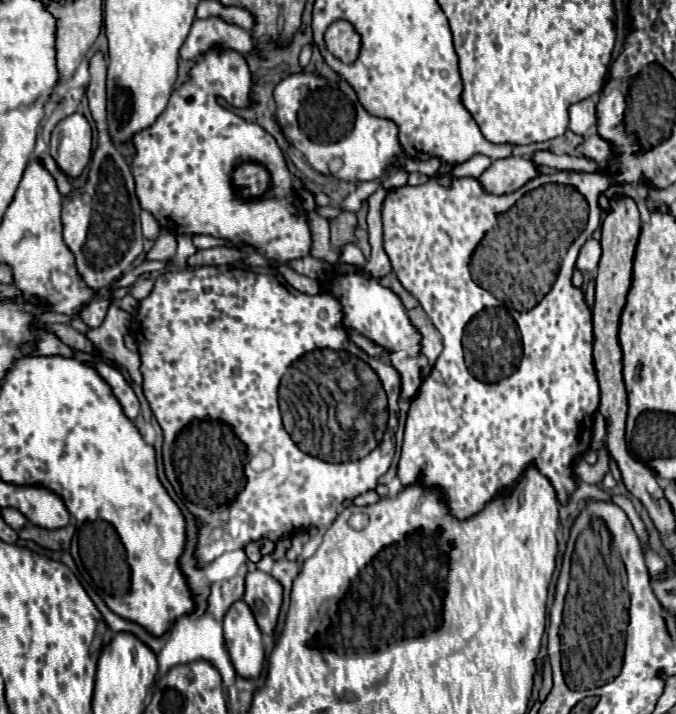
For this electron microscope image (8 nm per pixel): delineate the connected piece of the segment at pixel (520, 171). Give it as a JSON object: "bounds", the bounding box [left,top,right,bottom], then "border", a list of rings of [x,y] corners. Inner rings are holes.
{"bounds":[477,156,539,194],"border":[[[509,156],[493,162],[477,180],[481,188],[489,194],[509,194],[519,190],[539,172],[529,158],[523,156]]]}

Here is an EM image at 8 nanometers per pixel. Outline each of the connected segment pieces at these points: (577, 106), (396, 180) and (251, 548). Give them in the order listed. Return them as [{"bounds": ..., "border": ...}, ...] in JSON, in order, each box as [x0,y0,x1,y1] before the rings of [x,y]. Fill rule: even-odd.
[{"bounds":[569,98,595,136],"border":[[[585,98],[569,106],[569,128],[585,136],[595,126],[595,98]]]},{"bounds":[381,172,407,190],"border":[[[395,172],[395,174],[391,174],[391,176],[387,176],[383,182],[381,182],[381,186],[385,188],[385,190],[393,190],[393,188],[399,188],[399,186],[403,186],[405,182],[407,182],[407,172]]]},{"bounds":[245,540,267,562],"border":[[[257,540],[257,542],[251,542],[249,546],[245,546],[247,558],[249,558],[251,562],[257,562],[257,560],[261,560],[261,556],[265,556],[265,552],[263,552],[265,544],[267,544],[265,540]]]}]

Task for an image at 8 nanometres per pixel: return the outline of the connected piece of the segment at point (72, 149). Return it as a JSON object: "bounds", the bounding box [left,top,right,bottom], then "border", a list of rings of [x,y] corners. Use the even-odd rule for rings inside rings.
{"bounds":[51,112,91,178],"border":[[[79,112],[61,120],[51,134],[51,156],[57,166],[77,178],[91,160],[91,126]]]}

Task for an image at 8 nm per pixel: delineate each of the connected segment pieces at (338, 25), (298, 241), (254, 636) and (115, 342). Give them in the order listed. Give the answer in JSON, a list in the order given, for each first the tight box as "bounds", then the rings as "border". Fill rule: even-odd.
[{"bounds":[325,20,361,62],"border":[[[337,20],[329,26],[329,30],[325,32],[325,42],[327,42],[327,48],[331,48],[331,52],[337,58],[347,60],[347,62],[353,62],[357,58],[359,46],[361,46],[359,34],[345,20]]]},{"bounds":[133,50,311,262],"border":[[[211,50],[197,58],[197,64],[191,70],[191,82],[185,82],[181,88],[174,90],[170,96],[165,112],[157,118],[153,126],[141,130],[133,138],[133,176],[137,186],[137,198],[143,210],[151,212],[157,222],[173,234],[209,234],[215,238],[229,240],[231,244],[253,246],[265,258],[277,262],[297,260],[309,254],[311,250],[311,228],[305,210],[299,206],[299,196],[291,186],[291,172],[287,168],[281,148],[275,138],[267,134],[261,126],[249,124],[239,118],[235,112],[223,108],[221,104],[207,104],[223,96],[231,106],[247,106],[251,90],[251,74],[245,58],[239,52]],[[242,162],[255,162],[264,165],[271,176],[271,186],[261,198],[243,200],[237,186],[231,182],[235,166]]]},{"bounds":[223,600,263,678],"border":[[[239,600],[223,618],[225,646],[229,650],[235,672],[243,678],[257,678],[263,668],[263,642],[261,630],[249,606]]]},{"bounds":[87,302,141,384],"border":[[[111,302],[109,312],[103,320],[103,324],[91,332],[87,332],[87,336],[93,340],[95,346],[99,346],[109,358],[113,358],[117,364],[121,364],[123,368],[127,368],[131,380],[135,384],[141,384],[141,358],[137,352],[131,352],[125,348],[123,344],[123,336],[127,332],[127,324],[129,324],[129,314],[125,310],[119,310],[117,302]]]}]

